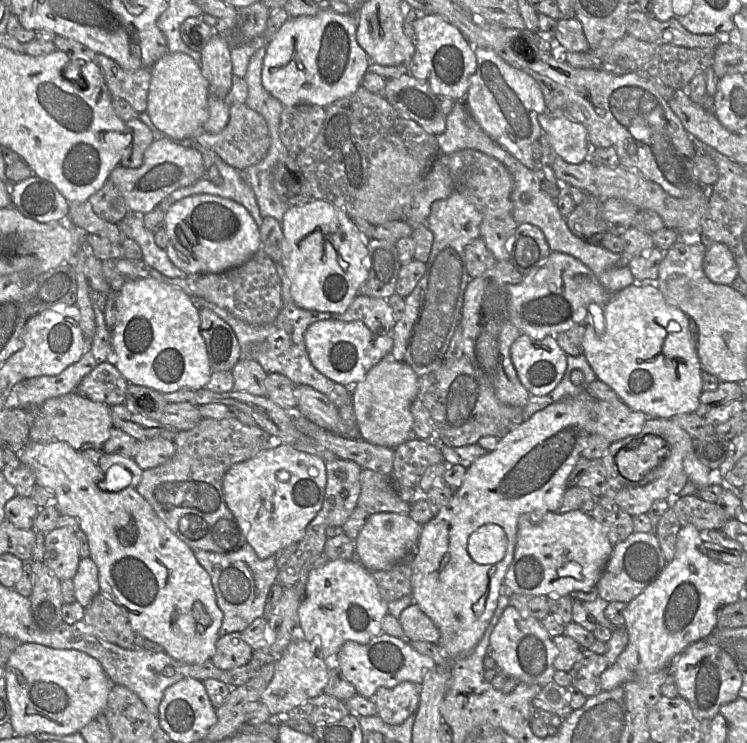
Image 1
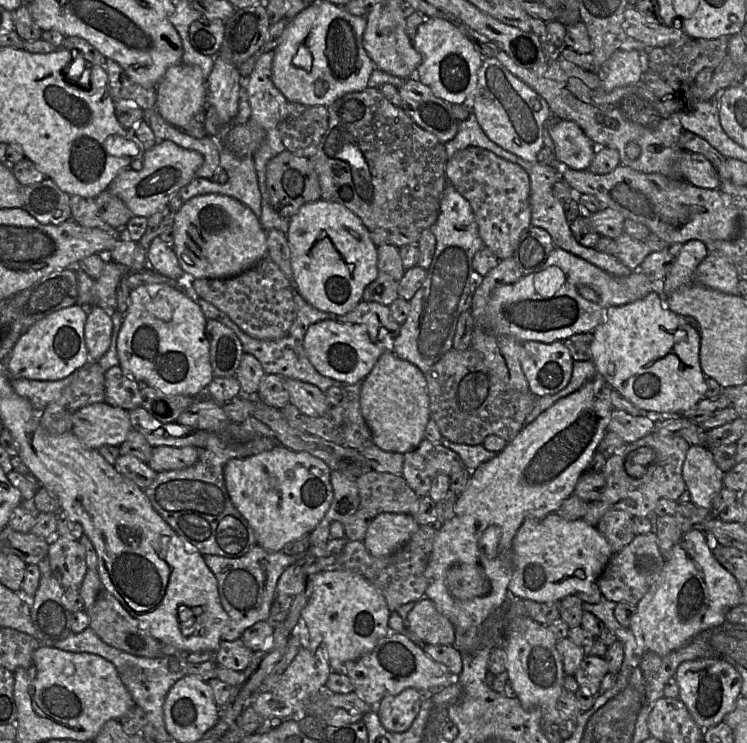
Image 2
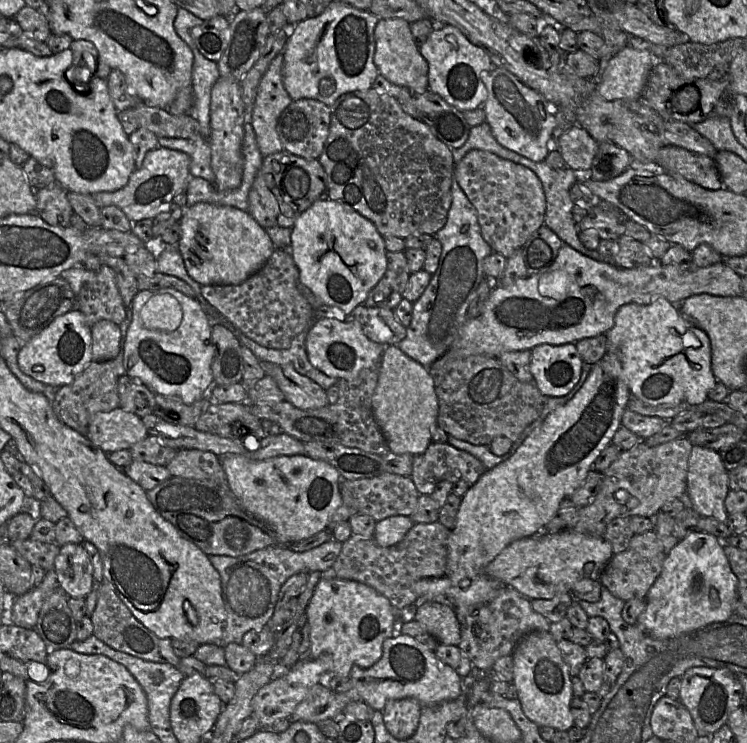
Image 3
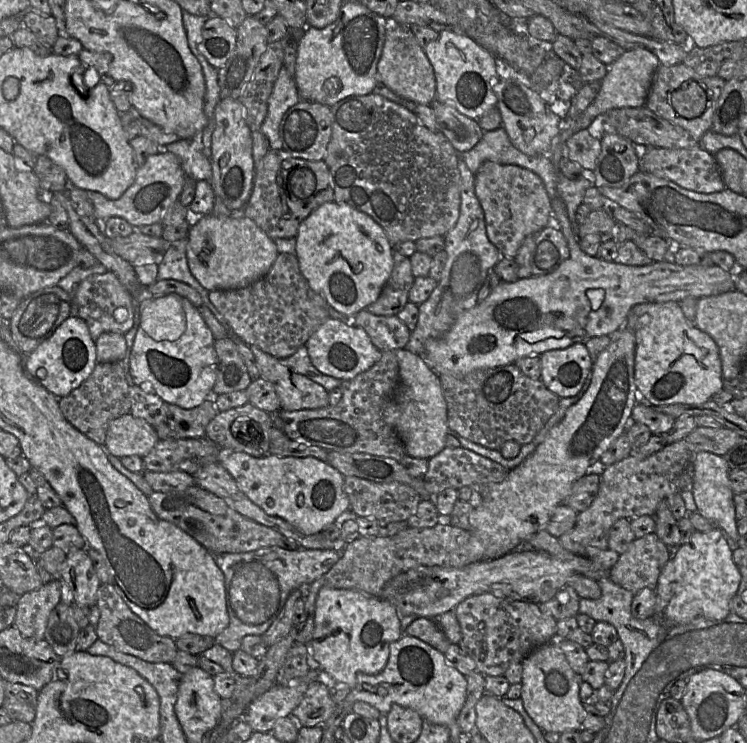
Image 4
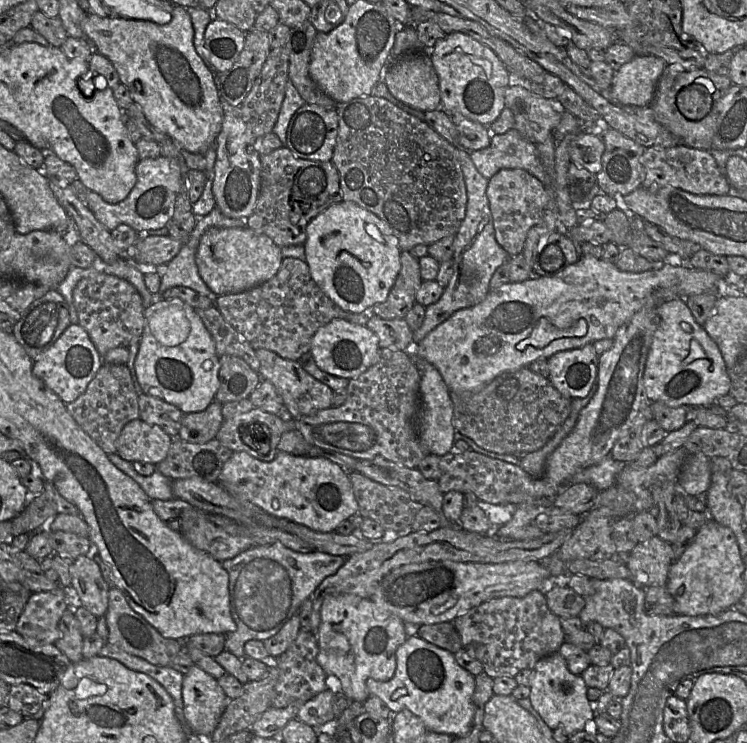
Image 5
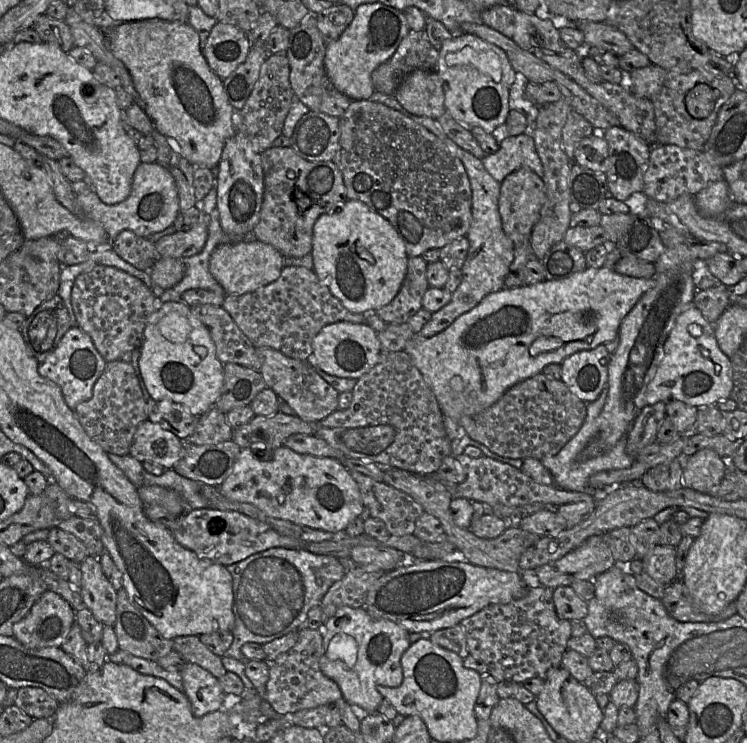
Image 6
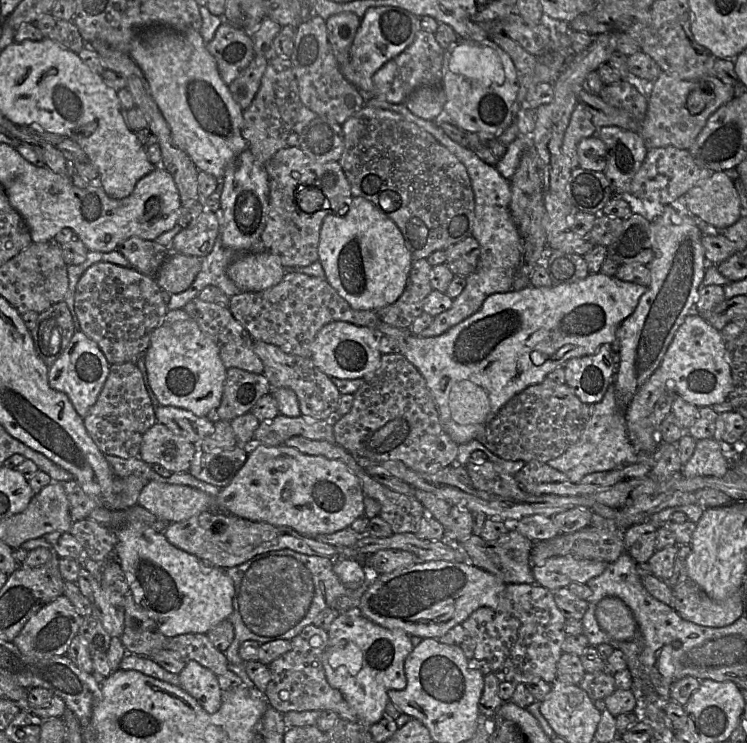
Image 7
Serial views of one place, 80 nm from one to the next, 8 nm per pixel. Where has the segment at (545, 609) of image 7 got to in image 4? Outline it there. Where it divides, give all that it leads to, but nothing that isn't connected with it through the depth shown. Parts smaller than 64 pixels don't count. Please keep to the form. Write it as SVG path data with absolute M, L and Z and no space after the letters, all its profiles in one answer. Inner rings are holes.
M493 593L472 595L460 602L453 612L461 628L459 648L464 655L471 657L477 666L477 671L484 676L504 676L511 664L522 661L537 647L555 641L557 620L540 611L537 603L513 600Z

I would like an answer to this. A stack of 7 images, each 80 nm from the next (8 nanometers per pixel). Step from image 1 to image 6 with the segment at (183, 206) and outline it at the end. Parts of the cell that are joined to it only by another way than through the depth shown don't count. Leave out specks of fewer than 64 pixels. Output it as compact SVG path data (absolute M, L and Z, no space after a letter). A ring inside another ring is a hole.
M260 240L222 244L211 253L209 271L226 294L244 294L275 281L283 269L284 256Z

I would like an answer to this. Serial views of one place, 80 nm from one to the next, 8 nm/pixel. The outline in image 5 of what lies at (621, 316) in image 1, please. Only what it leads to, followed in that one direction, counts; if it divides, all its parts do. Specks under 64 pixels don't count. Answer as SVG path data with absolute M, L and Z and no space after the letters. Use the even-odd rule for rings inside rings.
M675 298L661 303L657 306L657 314L659 325L654 333L643 376L647 397L652 402L663 402L670 407L695 408L714 405L718 397L729 393L731 386L729 372L718 345L703 325L695 320L685 298Z

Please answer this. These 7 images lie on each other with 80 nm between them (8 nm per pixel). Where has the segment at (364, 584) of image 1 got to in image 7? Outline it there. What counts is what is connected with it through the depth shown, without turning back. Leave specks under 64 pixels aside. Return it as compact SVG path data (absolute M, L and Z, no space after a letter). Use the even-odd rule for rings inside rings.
M344 612L331 623L322 665L328 684L337 689L353 708L358 722L370 726L385 715L389 690L403 690L407 685L404 662L413 650L410 636L402 630L379 626L359 614Z

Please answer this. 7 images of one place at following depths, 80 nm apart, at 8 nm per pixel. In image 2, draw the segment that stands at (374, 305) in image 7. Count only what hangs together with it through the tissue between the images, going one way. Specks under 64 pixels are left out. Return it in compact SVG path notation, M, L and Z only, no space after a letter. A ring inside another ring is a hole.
M323 199L304 204L289 219L286 238L297 291L318 310L347 314L362 300L365 287L377 277L377 246L370 238L370 230L343 205Z

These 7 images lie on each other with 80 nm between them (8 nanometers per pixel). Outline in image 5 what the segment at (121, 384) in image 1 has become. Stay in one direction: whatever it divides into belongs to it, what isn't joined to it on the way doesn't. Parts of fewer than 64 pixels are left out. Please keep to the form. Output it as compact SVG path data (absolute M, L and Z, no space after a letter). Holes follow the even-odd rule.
M142 393L138 396L139 419L159 426L173 439L177 438L184 413L164 400Z

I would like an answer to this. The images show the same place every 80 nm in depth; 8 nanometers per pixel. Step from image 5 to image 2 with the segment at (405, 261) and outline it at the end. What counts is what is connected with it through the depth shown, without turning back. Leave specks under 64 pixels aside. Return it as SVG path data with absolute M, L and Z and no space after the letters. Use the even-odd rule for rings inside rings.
M389 243L377 246L377 268L377 277L365 287L362 300L390 306L399 297L398 287L405 273L398 247Z

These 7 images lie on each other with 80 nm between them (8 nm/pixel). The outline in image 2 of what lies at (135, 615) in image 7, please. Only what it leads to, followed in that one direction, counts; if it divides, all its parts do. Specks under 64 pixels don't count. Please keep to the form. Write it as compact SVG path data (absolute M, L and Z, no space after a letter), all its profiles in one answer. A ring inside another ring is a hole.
M101 589L94 604L86 610L89 618L89 628L106 644L134 656L157 658L163 654L160 651L160 641L145 631L108 591Z

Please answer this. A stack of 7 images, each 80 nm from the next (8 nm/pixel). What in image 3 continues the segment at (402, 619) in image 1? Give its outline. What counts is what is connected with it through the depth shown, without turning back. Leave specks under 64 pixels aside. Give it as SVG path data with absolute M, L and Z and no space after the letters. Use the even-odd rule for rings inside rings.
M428 601L416 606L415 621L435 637L439 645L458 646L460 628L450 604Z

